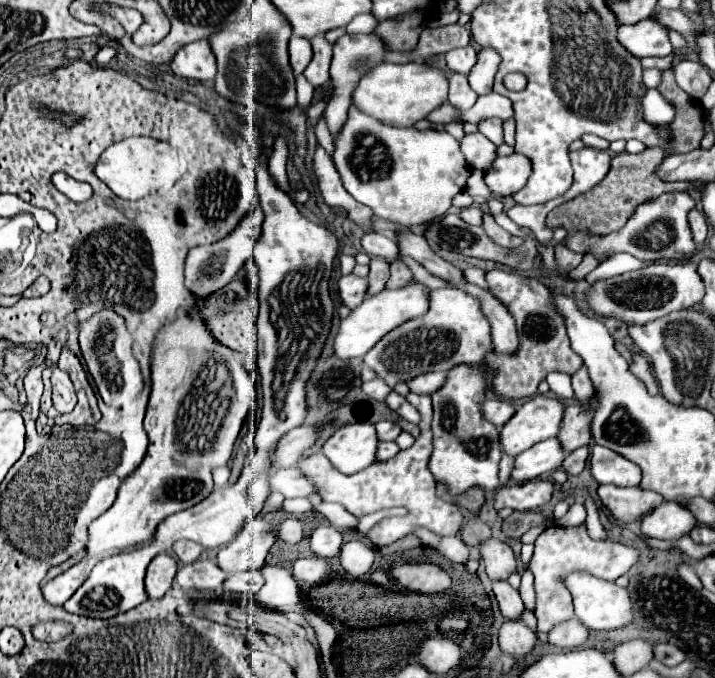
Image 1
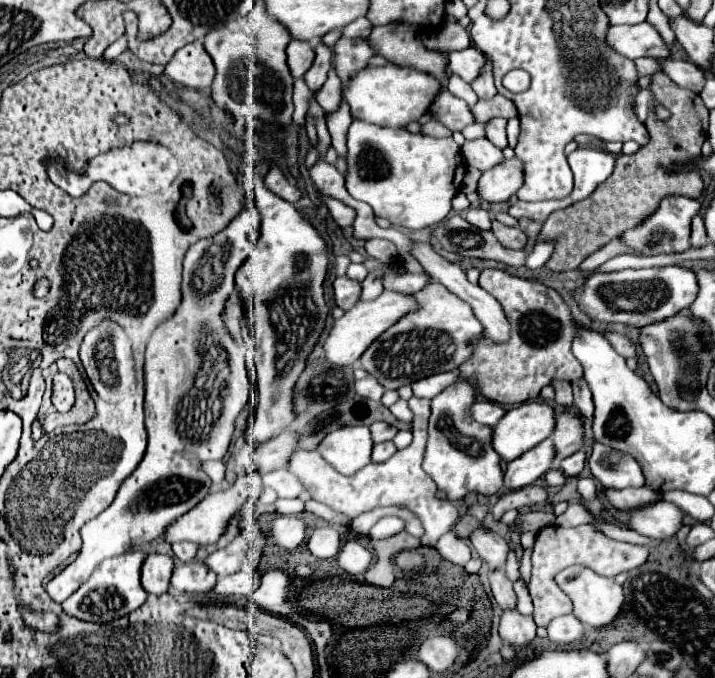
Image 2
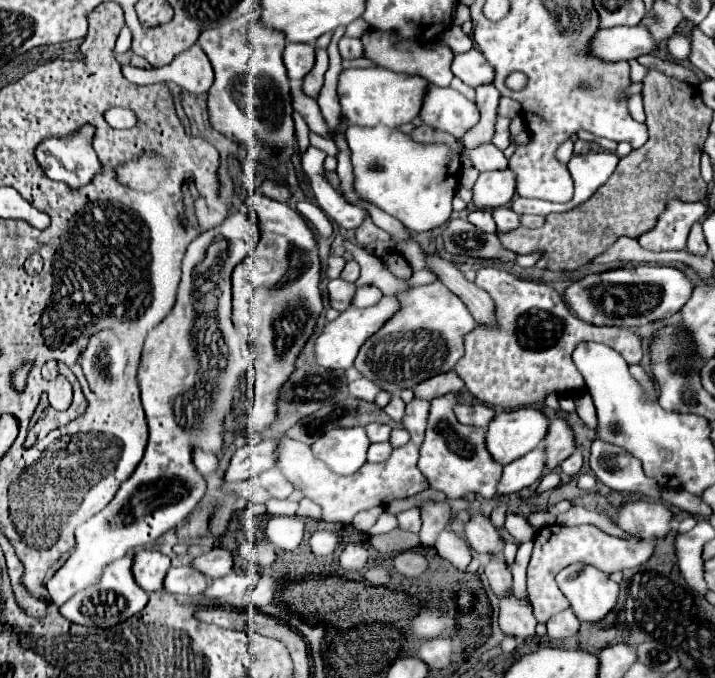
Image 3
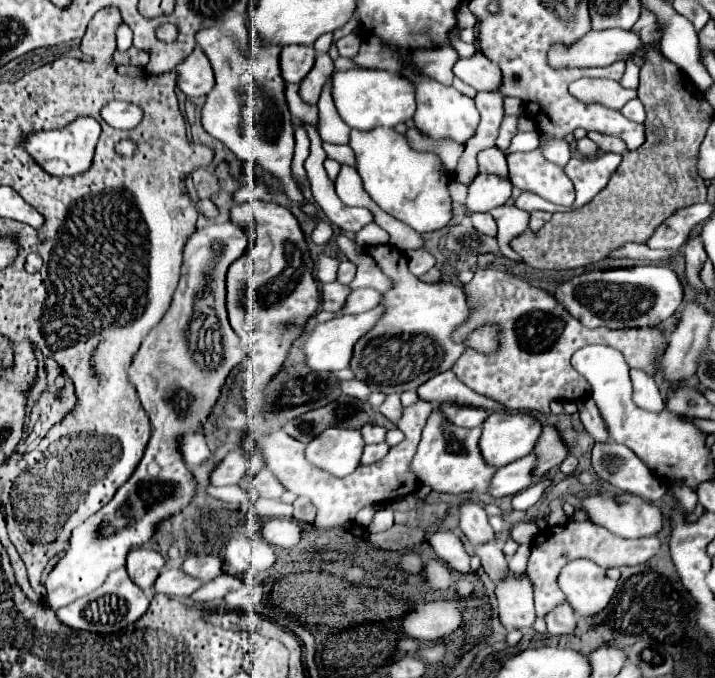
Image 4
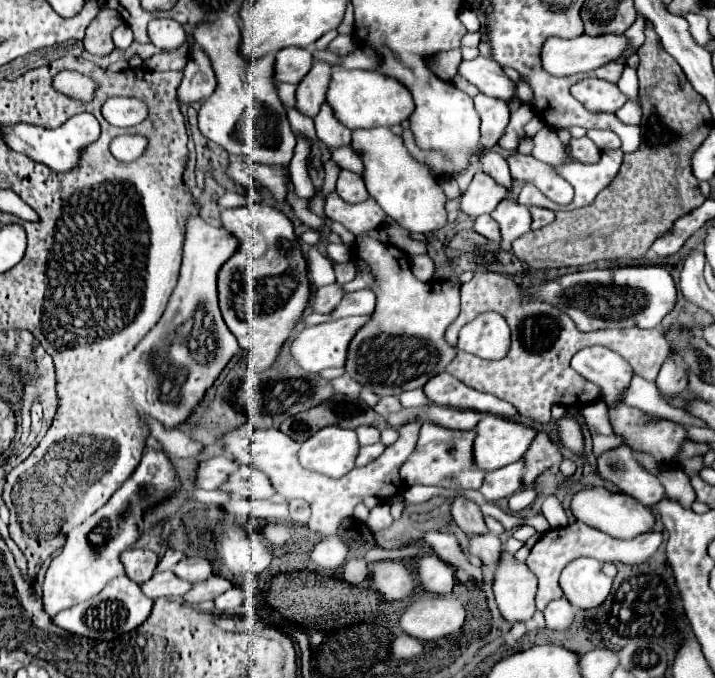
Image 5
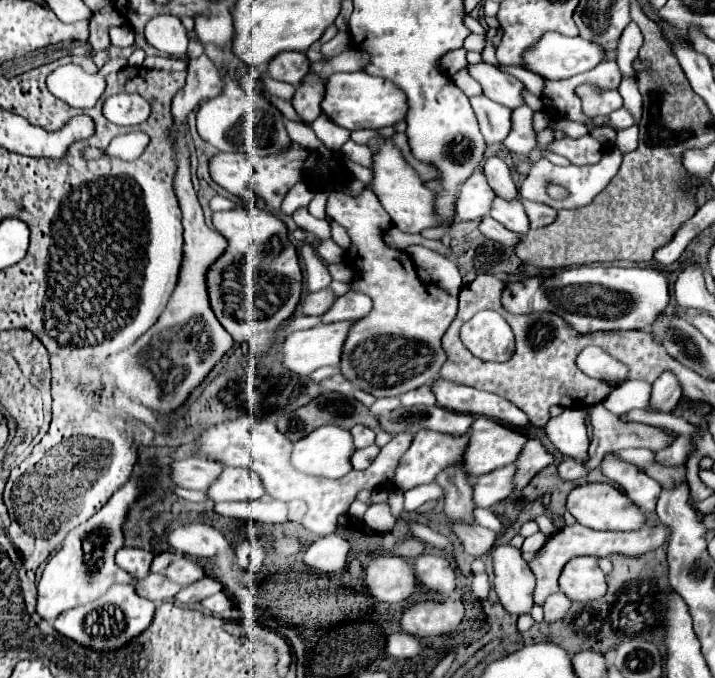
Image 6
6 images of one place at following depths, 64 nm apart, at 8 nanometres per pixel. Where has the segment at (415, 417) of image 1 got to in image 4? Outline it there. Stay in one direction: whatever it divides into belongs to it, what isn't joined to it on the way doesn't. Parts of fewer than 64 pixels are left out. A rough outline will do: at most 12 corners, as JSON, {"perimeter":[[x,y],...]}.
{"perimeter":[[390,394],[378,408],[394,424],[402,416],[398,394]]}

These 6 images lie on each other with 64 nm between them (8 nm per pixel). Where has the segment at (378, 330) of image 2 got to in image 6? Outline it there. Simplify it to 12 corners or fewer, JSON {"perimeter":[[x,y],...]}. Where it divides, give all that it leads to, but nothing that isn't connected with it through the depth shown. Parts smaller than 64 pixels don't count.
{"perimeter":[[354,320],[292,332],[282,362],[296,374],[338,366]]}

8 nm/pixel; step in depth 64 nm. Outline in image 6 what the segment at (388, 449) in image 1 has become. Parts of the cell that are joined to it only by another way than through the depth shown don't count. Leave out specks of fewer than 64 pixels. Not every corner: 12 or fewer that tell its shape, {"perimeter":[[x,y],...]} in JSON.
{"perimeter":[[378,446],[356,450],[352,466],[356,470],[368,468],[380,452]]}

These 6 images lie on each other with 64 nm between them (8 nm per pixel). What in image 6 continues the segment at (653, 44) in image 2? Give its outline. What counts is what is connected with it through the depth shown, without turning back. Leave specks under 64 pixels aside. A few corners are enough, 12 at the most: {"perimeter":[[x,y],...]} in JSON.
{"perimeter":[[546,32],[524,66],[550,80],[592,70],[600,44]]}

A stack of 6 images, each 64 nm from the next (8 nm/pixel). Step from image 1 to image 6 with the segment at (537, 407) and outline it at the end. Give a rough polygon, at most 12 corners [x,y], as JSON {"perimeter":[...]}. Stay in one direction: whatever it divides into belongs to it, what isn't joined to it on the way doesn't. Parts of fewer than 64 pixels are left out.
{"perimeter":[[478,416],[464,470],[482,476],[518,458],[528,436]]}

